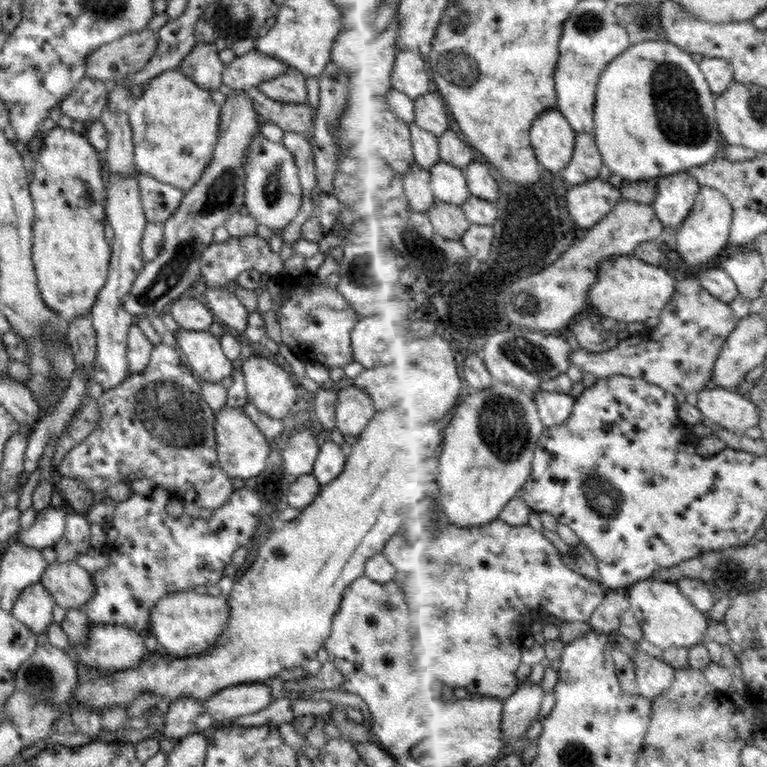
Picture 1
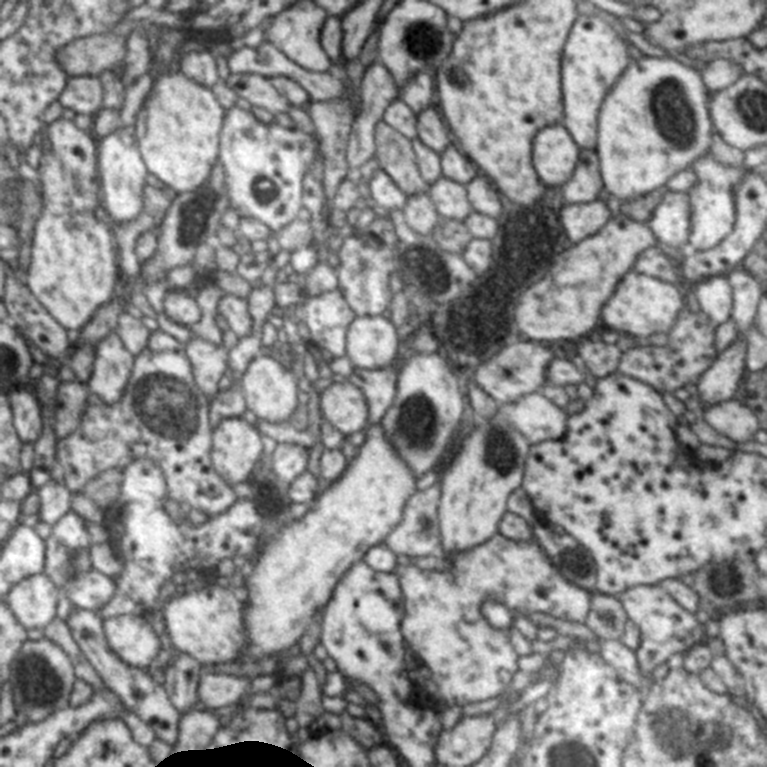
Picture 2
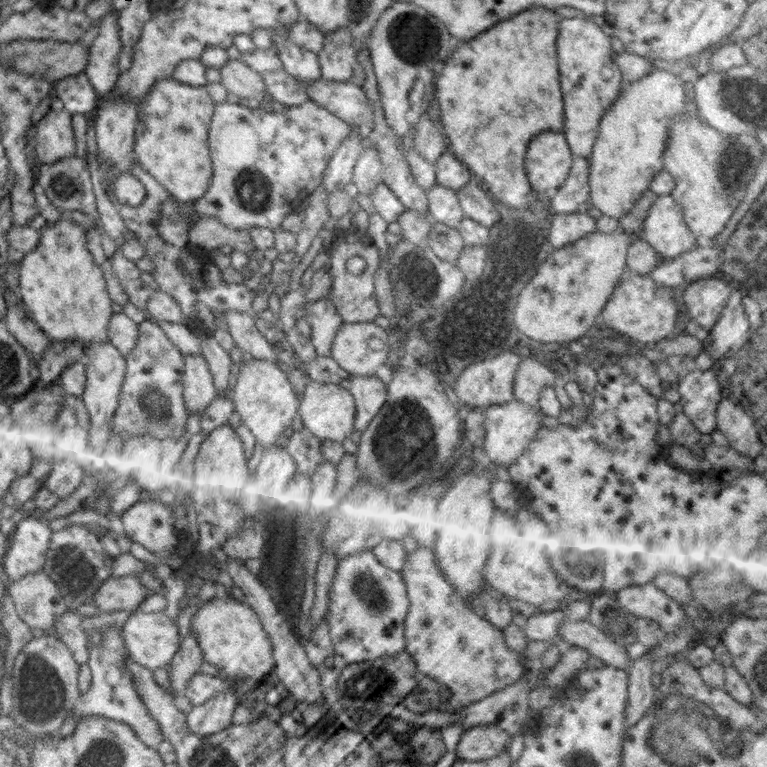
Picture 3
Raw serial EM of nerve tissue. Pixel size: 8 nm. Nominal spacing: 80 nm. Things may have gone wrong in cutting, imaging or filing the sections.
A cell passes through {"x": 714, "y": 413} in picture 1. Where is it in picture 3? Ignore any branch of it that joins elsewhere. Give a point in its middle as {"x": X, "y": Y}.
{"x": 732, "y": 421}

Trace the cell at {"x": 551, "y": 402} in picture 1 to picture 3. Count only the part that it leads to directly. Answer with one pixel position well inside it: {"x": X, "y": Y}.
{"x": 510, "y": 428}

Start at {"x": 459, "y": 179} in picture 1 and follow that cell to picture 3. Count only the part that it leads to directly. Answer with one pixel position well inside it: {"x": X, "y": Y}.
{"x": 444, "y": 207}

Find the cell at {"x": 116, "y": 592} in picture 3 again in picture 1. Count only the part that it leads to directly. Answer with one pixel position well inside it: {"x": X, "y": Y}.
{"x": 71, "y": 587}

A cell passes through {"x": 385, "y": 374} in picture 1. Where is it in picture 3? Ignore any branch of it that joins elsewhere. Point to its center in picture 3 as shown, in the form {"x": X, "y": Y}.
{"x": 369, "y": 393}

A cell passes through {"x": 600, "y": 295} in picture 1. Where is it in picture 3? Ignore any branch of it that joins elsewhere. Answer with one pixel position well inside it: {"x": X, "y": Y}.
{"x": 646, "y": 311}

